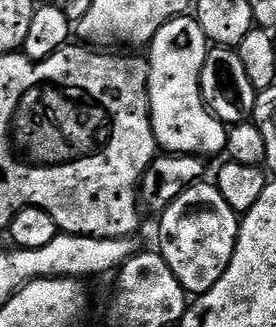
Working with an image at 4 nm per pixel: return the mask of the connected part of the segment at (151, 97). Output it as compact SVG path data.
M192 16L171 18L152 37L147 47L148 103L152 113L152 131L157 143L167 153L209 156L223 155L227 151L229 127L208 109L200 91L200 73L209 49L207 36Z

